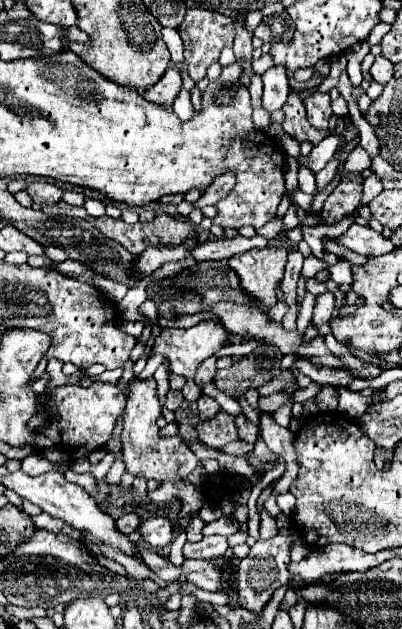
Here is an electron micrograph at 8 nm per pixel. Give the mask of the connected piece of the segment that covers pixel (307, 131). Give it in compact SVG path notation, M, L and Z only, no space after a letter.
M291 92L287 102L283 104L283 112L285 112L285 122L283 122L283 128L287 134L291 134L295 140L303 142L303 140L309 140L311 144L319 144L325 136L329 136L329 132L321 132L321 130L315 130L307 118L305 118L305 106L303 106L303 100L299 98L297 92Z

